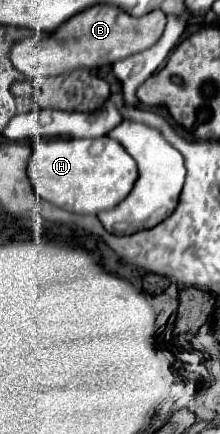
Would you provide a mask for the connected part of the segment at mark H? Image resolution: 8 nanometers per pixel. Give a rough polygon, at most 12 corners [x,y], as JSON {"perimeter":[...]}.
{"perimeter":[[111,137],[37,139],[33,189],[71,213],[99,213],[135,185]]}

